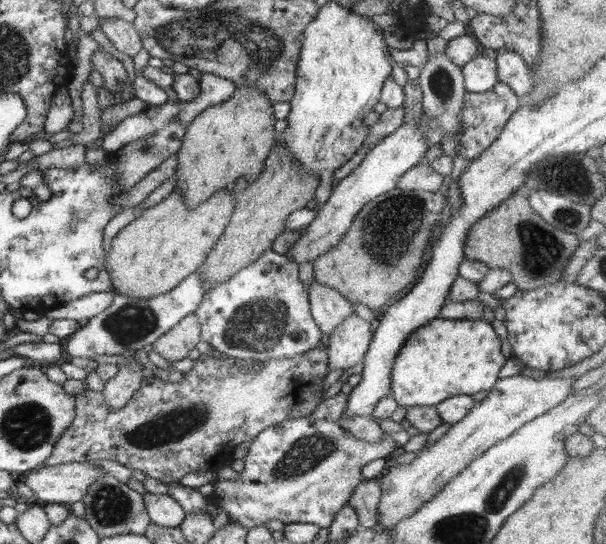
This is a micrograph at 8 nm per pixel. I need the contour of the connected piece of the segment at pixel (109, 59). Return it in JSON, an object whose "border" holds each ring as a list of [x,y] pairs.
{"border":[[[102,48],[98,49],[96,52],[93,52],[93,54],[94,54],[94,55],[91,56],[91,62],[93,63],[93,69],[96,70],[96,72],[100,72],[100,74],[101,74],[102,77],[103,77],[102,86],[104,86],[104,87],[108,88],[109,90],[111,90],[111,92],[112,92],[112,97],[114,98],[114,103],[111,104],[111,105],[109,105],[109,106],[112,106],[112,105],[114,105],[114,104],[122,104],[122,103],[124,103],[124,102],[130,101],[132,98],[136,98],[136,96],[134,96],[134,88],[133,88],[133,85],[130,84],[130,82],[129,82],[129,74],[128,74],[127,70],[124,68],[124,64],[123,64],[120,60],[118,60],[118,58],[112,56],[112,54],[110,54],[110,53],[108,53],[108,52],[105,52]]]}

